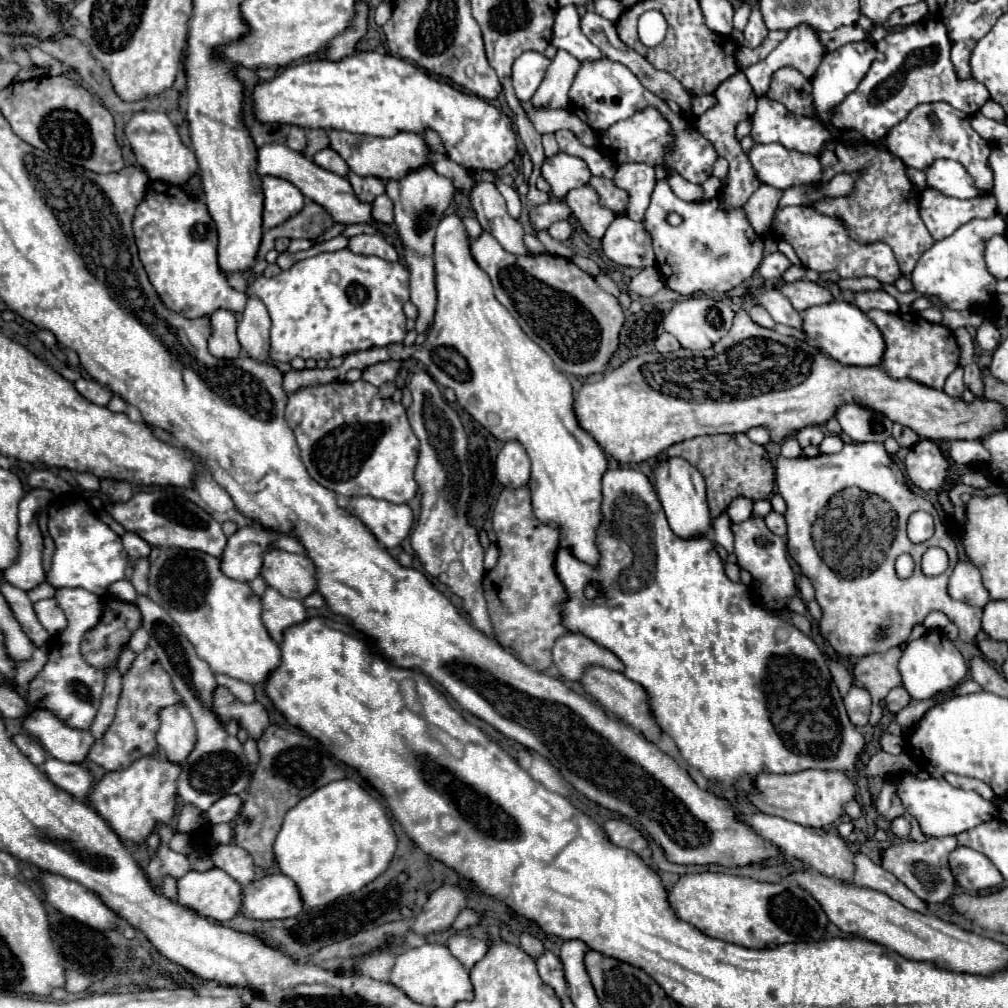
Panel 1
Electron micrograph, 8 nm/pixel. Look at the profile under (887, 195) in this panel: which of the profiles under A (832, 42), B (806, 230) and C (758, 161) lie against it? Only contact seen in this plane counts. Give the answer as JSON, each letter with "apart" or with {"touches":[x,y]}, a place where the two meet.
{"A":"apart","B":{"touches":[860,241]},"C":{"touches":[822,167]}}

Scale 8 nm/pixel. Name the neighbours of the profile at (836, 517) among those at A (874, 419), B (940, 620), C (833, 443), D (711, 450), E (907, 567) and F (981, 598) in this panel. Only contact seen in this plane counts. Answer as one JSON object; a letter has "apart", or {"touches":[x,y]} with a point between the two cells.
{"A":{"touches":[865,441]},"B":{"touches":[938,611]},"C":{"touches":[834,453]},"D":{"touches":[774,473]},"E":{"touches":[895,569]},"F":{"touches":[958,599]}}

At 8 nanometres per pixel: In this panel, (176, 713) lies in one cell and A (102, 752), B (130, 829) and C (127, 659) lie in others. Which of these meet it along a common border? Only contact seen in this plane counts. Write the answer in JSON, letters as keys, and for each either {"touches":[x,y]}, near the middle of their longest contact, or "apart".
{"A":{"touches":[159,721]},"B":{"touches":[168,759]},"C":"apart"}

